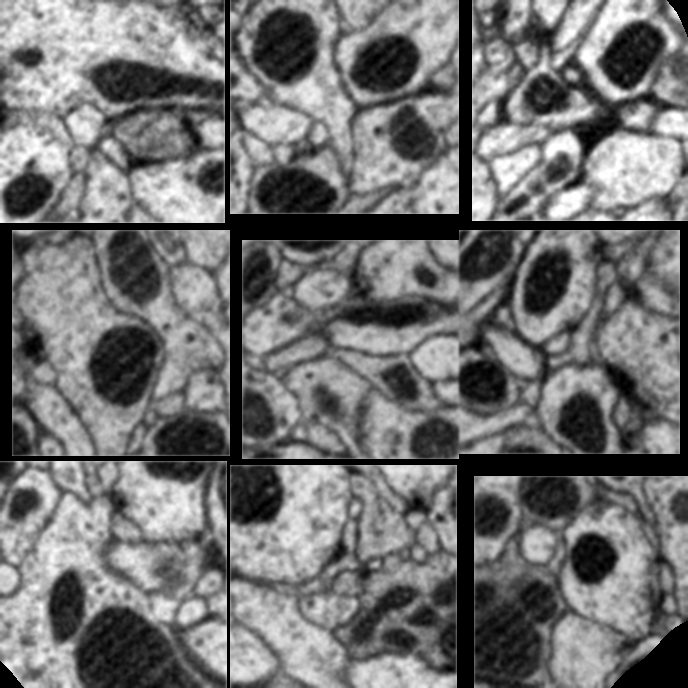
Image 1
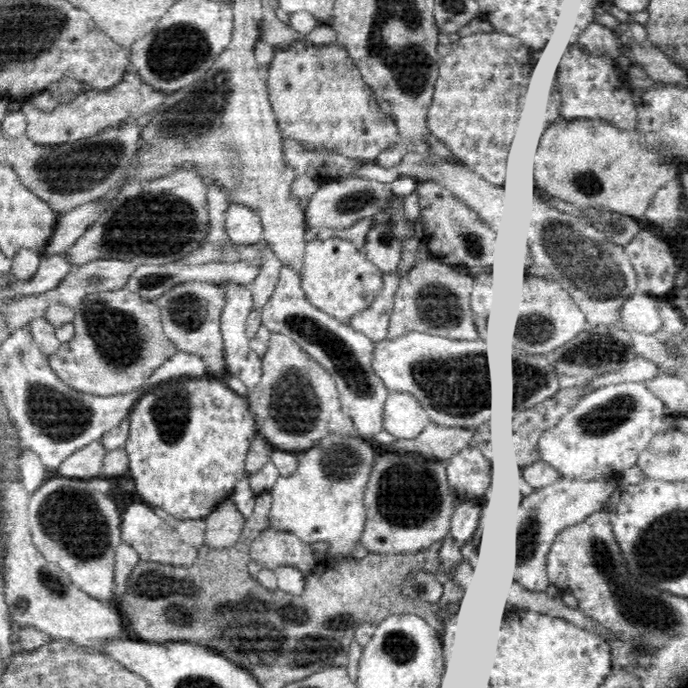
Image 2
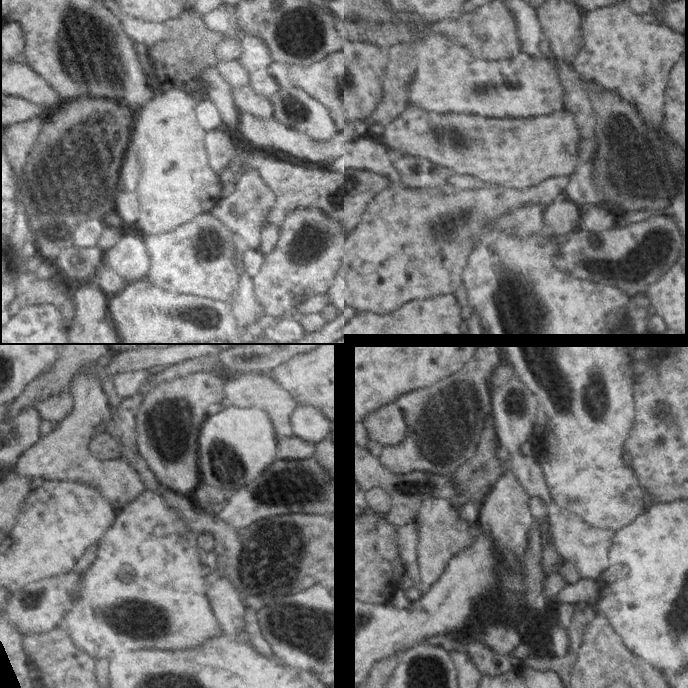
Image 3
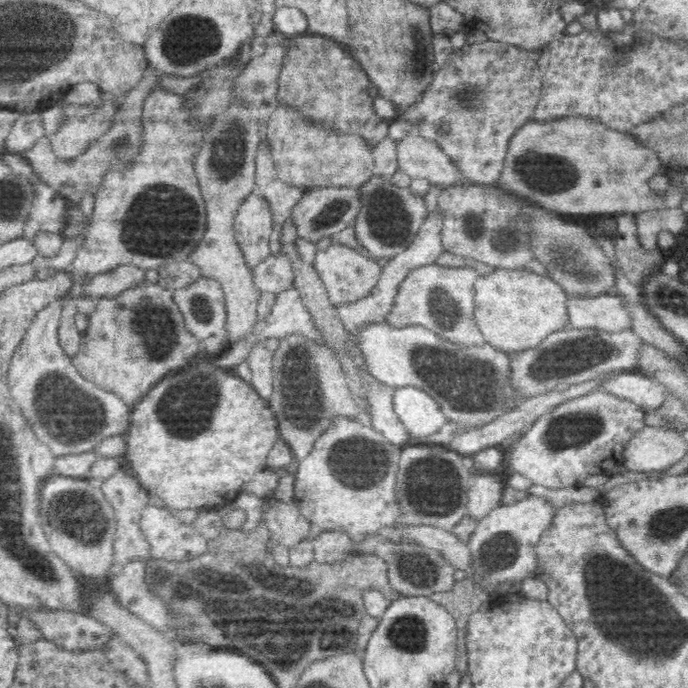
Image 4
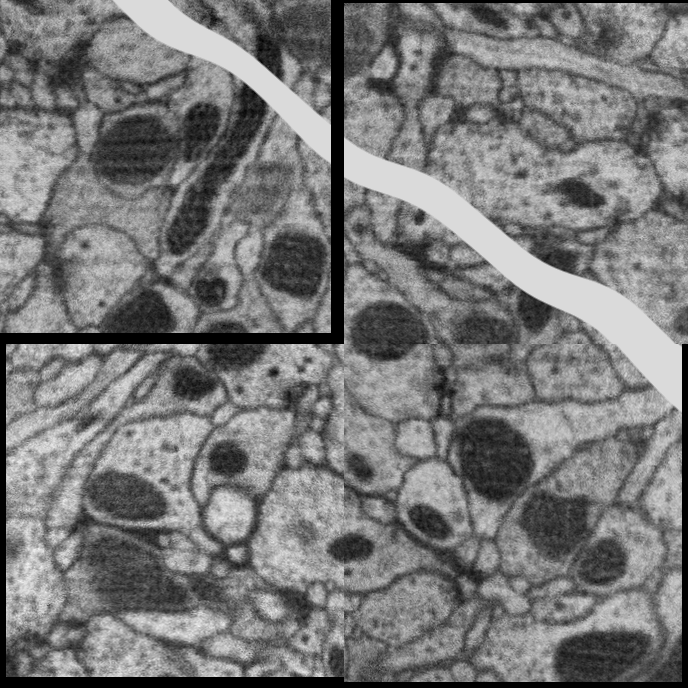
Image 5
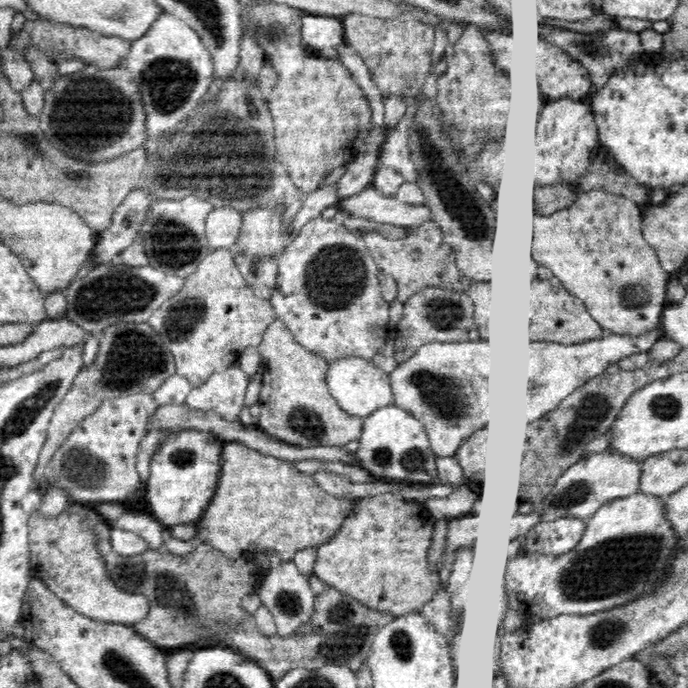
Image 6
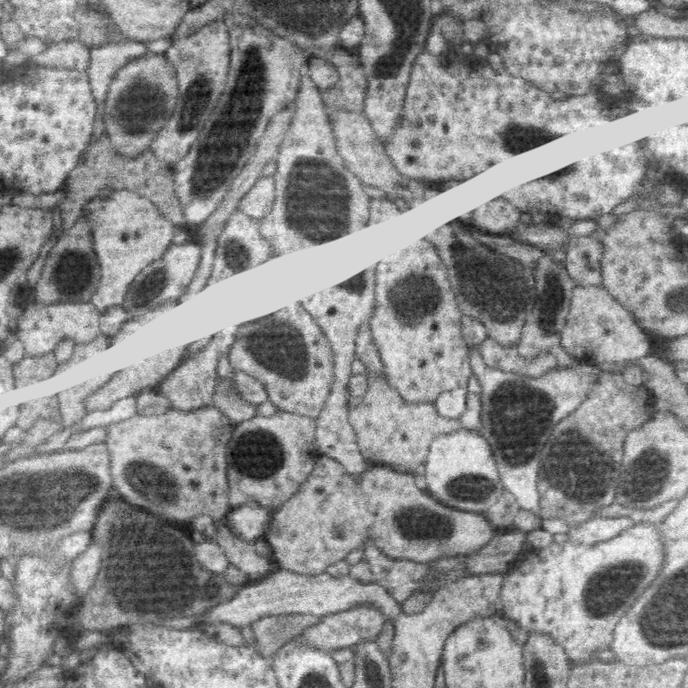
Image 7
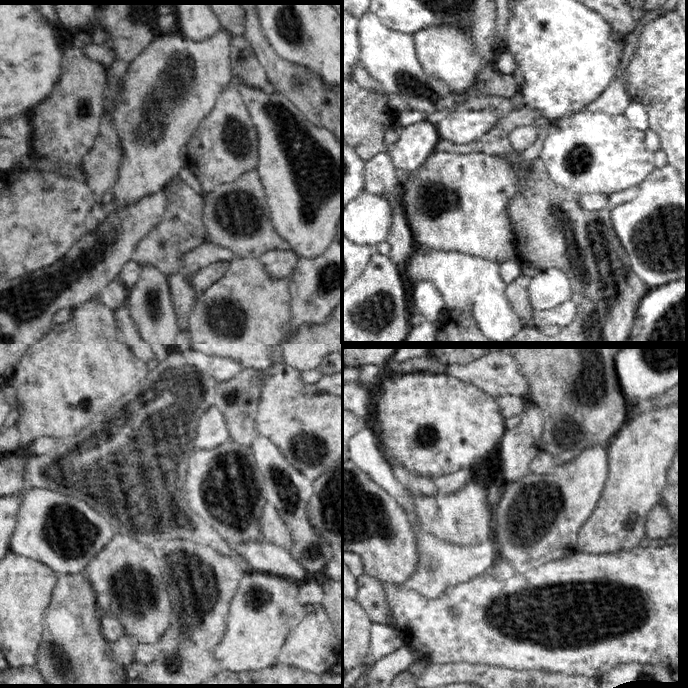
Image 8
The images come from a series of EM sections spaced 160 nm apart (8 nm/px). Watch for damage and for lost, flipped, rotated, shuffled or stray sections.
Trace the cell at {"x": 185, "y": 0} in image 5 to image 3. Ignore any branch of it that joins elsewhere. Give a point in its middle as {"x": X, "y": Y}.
{"x": 558, "y": 23}

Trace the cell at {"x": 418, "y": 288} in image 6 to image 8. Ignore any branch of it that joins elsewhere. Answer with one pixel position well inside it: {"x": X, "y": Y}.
{"x": 182, "y": 230}

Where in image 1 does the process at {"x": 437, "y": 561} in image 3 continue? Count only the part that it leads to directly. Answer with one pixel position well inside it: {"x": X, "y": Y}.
{"x": 451, "y": 192}

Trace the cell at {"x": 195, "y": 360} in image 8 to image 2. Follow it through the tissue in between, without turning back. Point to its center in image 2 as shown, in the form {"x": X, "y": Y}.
{"x": 348, "y": 355}

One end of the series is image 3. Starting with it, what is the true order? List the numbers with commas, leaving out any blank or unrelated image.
3, 7, 5, 6, 8, 2, 4, 1

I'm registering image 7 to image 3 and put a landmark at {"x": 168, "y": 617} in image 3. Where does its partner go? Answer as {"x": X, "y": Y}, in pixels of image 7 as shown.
{"x": 601, "y": 586}

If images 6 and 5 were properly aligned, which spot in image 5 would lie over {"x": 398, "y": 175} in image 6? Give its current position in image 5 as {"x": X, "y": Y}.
{"x": 442, "y": 232}

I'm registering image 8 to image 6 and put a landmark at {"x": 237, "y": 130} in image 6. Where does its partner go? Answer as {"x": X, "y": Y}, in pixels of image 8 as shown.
{"x": 115, "y": 457}

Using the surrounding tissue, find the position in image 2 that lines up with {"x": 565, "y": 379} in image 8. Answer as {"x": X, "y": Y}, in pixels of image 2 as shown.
{"x": 208, "y": 594}

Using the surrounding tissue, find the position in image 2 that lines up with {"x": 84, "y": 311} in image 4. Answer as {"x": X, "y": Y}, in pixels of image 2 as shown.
{"x": 59, "y": 310}

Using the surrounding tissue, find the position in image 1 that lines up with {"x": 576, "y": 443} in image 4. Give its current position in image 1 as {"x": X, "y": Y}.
{"x": 573, "y": 266}

